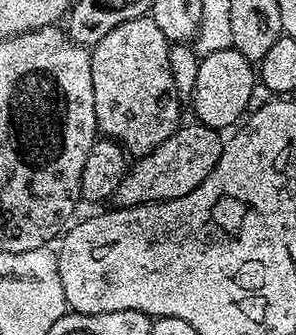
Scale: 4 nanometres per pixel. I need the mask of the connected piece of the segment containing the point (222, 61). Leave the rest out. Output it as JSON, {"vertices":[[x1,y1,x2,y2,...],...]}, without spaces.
{"vertices":[[229,48,212,52,198,63,196,88,192,99,193,117,203,126,210,126,219,132,225,131,225,126,237,127,251,109,250,97,254,94,254,86,256,87,255,67,239,50]]}

